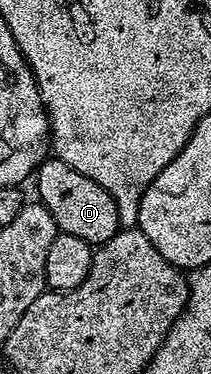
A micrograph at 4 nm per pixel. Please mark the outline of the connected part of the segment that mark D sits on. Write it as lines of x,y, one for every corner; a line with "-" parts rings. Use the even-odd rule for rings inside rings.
56,156
47,157
46,161
38,167
36,179
38,178
37,201
52,212
52,220
56,220
59,231
68,236
80,236
91,246
97,248
103,246
112,236
119,232
118,209
114,198
107,190
100,188
96,180
76,172
68,164
64,164

